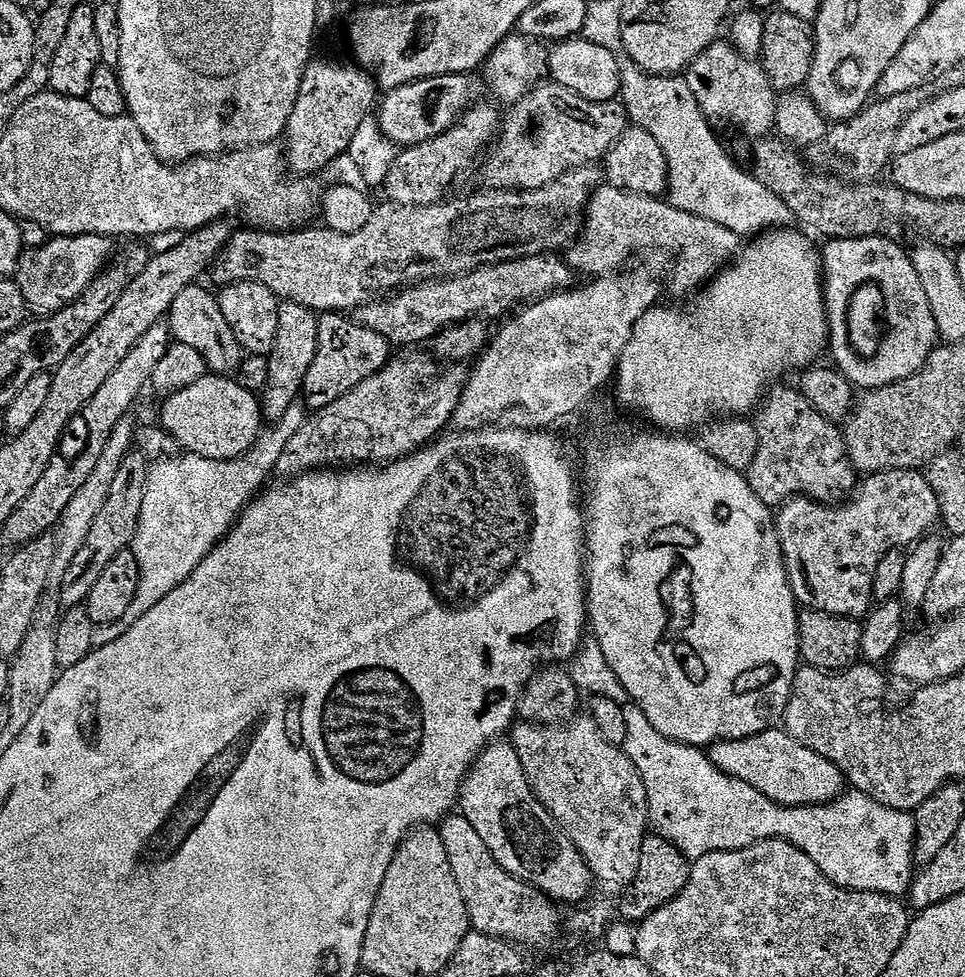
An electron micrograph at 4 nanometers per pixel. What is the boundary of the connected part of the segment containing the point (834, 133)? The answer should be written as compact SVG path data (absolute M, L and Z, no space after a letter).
M931 87L910 90L909 93L894 94L893 97L877 99L863 108L857 116L841 120L829 127L828 133L806 152L807 159L817 169L831 174L849 184L865 184L875 181L889 171L894 159L896 135L906 118L921 108L934 95Z

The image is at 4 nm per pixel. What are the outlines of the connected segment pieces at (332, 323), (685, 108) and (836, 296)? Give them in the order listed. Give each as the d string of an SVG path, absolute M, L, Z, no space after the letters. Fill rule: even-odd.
M324 314L318 326L318 354L306 374L302 400L309 409L319 410L338 402L354 390L366 378L378 374L390 359L390 345L382 334L374 334L366 326L344 314ZM312 407L312 408L311 408Z
M626 58L620 63L619 99L627 110L629 121L635 127L652 134L662 147L663 153L666 154L668 201L676 209L690 213L692 216L717 222L718 225L738 233L741 238L761 235L767 228L791 225L793 215L789 207L786 206L785 200L766 187L758 176L750 172L748 174L740 169L728 156L712 130L713 125L698 106L698 100L685 77L678 74L675 76L652 76L648 72L644 72L633 60Z
M883 235L859 236L857 240L833 240L823 245L822 259L824 271L832 276L832 288L827 289L828 316L837 331L844 328L845 307L862 282L870 282L882 286L892 300L894 315L889 332L890 339L879 359L866 361L850 354L841 347L836 356L838 365L844 377L857 389L871 390L890 386L902 378L910 378L928 360L928 355L938 344L938 333L934 314L930 310L930 302L926 302L926 290L922 290L922 282L918 278L918 270L914 270L911 255L903 252L892 240L883 240Z

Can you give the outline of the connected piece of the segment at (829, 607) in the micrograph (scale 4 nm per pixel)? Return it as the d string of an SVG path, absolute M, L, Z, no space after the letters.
M907 468L873 472L865 480L868 481L859 485L855 495L839 506L822 504L808 496L794 496L779 505L774 516L776 533L784 551L784 563L788 566L788 580L792 584L792 593L801 605L817 608L826 614L867 617L874 604L872 587L878 562L882 562L882 558L888 552L904 546L900 544L915 545L921 538L929 535L928 527L934 522L937 523L940 515L938 498L923 471Z

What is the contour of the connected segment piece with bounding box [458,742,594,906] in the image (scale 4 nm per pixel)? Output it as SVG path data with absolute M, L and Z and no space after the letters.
M493 742L481 752L477 760L472 761L472 771L464 782L458 804L470 826L474 826L474 830L478 830L478 835L482 837L482 842L486 842L490 854L494 854L498 866L505 868L510 875L540 889L553 901L565 900L571 906L579 905L593 895L594 877L590 866L582 858L578 846L574 846L574 842L561 829L560 823L552 817L550 810L546 810L540 797L534 794L512 743Z

